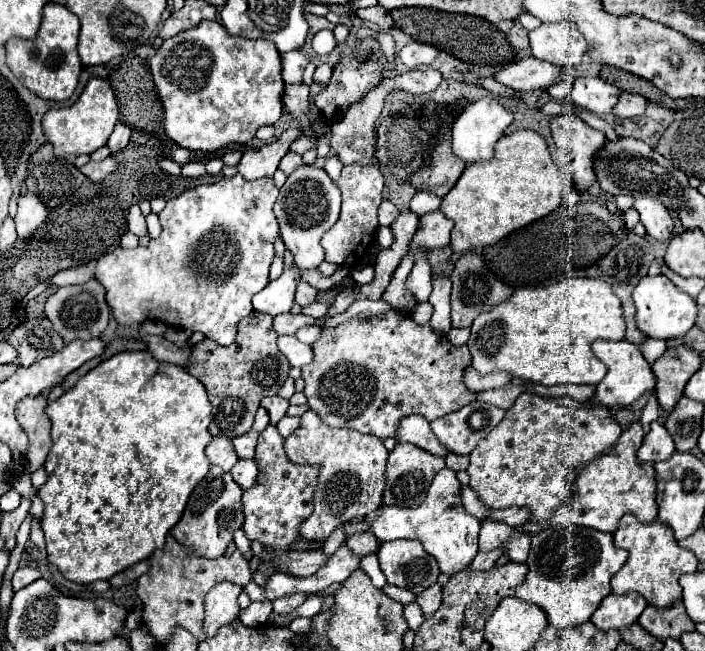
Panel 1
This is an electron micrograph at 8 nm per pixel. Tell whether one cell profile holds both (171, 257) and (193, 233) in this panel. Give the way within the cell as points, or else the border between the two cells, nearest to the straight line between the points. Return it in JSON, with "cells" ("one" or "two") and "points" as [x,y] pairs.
{"cells":"one","points":[[182,245]]}

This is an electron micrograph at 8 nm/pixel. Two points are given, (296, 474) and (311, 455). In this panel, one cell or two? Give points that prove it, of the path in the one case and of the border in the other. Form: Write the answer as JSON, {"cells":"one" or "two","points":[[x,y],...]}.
{"cells":"two","points":[[284,439],[284,451],[290,463],[311,465],[317,467],[319,471],[311,500],[313,511],[298,527],[300,539]]}

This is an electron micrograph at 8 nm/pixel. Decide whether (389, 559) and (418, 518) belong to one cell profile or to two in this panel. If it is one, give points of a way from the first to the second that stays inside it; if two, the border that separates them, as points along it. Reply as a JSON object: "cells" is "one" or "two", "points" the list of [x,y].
{"cells":"two","points":[[380,543],[398,539],[417,539],[422,543],[424,549],[436,559],[441,572]]}

